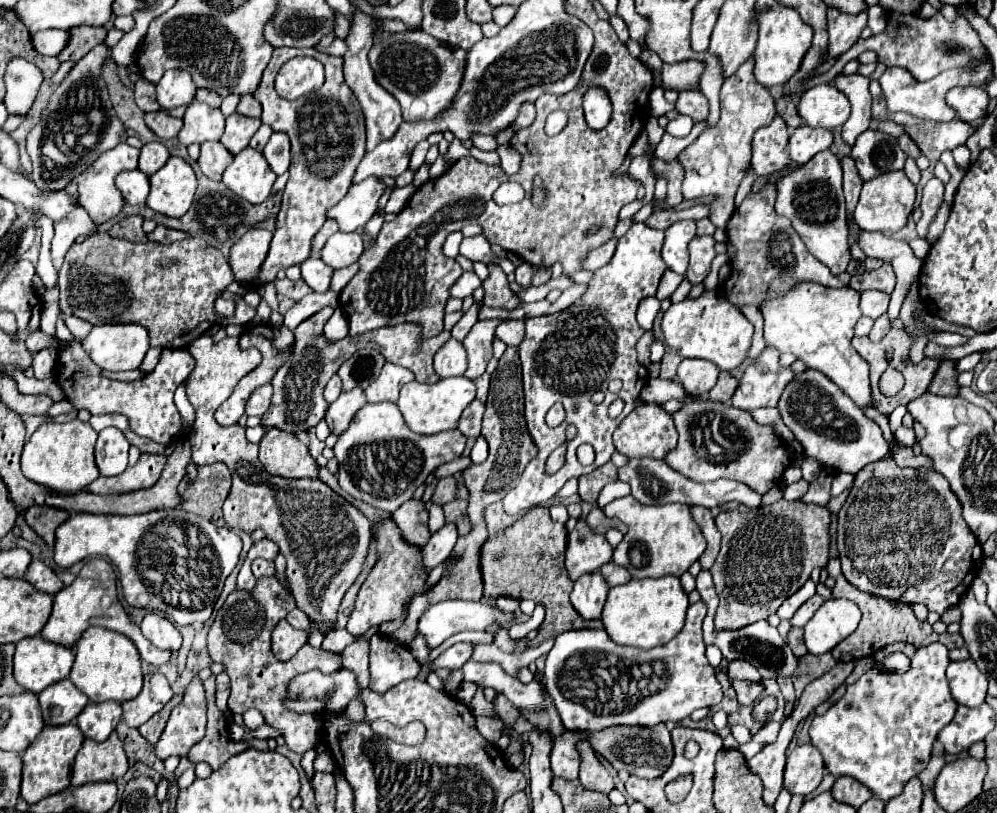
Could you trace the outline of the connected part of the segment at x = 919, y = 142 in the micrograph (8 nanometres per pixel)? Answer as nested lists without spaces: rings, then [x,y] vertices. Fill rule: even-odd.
[[[871,81],[871,95],[873,95],[873,117],[877,121],[895,121],[897,125],[901,125],[931,163],[937,163],[943,151],[951,151],[959,145],[965,145],[965,141],[975,131],[969,123],[957,119],[937,123],[917,119],[909,113],[889,113],[879,81]]]

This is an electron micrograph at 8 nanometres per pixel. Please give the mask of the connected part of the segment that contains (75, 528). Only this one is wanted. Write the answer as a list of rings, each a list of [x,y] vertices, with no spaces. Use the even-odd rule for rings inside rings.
[[[180,508],[169,509],[168,517],[165,517],[165,509],[143,515],[75,513],[57,529],[55,563],[67,569],[75,565],[75,561],[83,561],[87,557],[105,557],[117,567],[123,599],[131,607],[153,607],[153,611],[163,613],[177,625],[195,621],[205,623],[211,617],[213,605],[223,591],[223,583],[235,569],[241,553],[239,535],[205,520]],[[187,522],[205,529],[203,539],[209,539],[201,539],[199,549],[193,549],[193,553],[185,543]]]

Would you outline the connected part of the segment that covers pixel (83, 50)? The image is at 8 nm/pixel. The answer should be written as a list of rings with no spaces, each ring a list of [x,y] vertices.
[[[79,25],[69,29],[69,41],[65,49],[57,55],[59,61],[73,61],[77,63],[81,57],[85,57],[95,45],[103,43],[107,29],[105,27],[91,27],[91,25]]]

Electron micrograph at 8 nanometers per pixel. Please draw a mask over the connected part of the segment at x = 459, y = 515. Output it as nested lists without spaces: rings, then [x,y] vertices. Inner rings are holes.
[[[459,499],[451,501],[443,507],[443,511],[445,511],[445,521],[455,523],[459,535],[467,535],[471,531],[471,521],[463,509],[463,501],[459,501]]]

